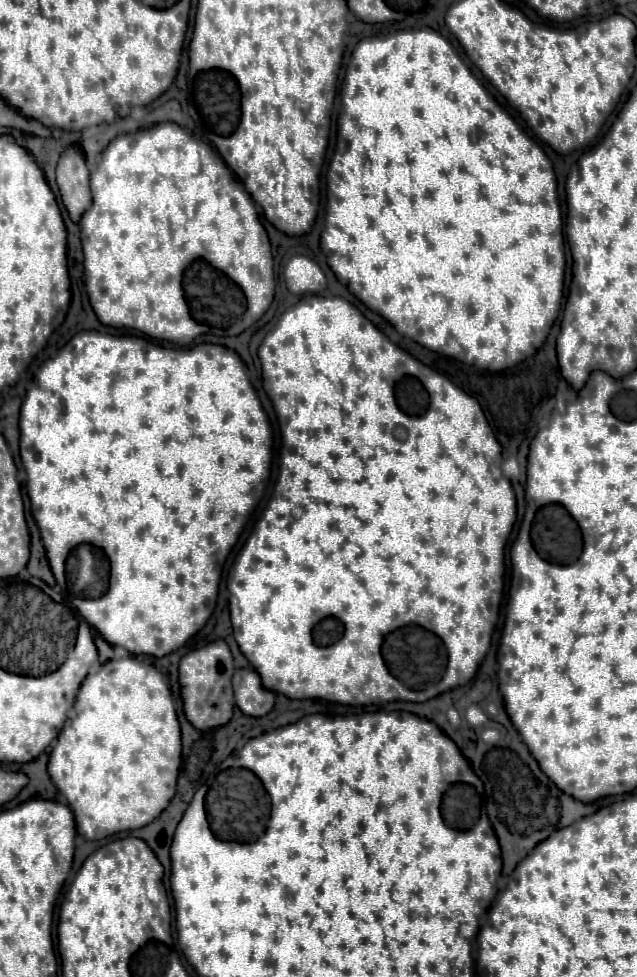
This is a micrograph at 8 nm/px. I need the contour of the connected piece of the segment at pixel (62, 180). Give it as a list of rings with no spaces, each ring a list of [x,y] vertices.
[[[70,147],[66,153],[62,153],[56,169],[56,183],[70,219],[78,223],[82,213],[92,203],[92,195],[88,189],[88,169],[84,155],[76,147]]]

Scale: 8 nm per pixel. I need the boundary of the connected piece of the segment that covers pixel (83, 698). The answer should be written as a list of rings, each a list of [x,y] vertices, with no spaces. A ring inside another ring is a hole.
[[[134,657],[112,659],[84,679],[74,709],[76,717],[64,725],[50,751],[48,775],[68,799],[78,835],[100,841],[112,833],[140,829],[152,823],[174,797],[180,767],[180,723],[162,673],[142,665]]]

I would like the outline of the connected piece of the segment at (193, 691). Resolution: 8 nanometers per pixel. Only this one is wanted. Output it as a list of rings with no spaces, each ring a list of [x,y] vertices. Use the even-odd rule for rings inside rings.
[[[214,641],[180,659],[178,681],[180,681],[180,695],[182,695],[182,711],[198,731],[212,731],[230,721],[234,709],[232,673],[234,673],[232,653],[224,641]]]

